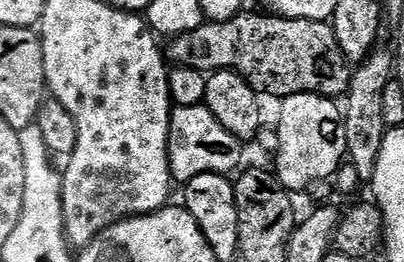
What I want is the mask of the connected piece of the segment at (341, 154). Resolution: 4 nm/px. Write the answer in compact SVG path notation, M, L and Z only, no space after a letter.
M295 94L283 99L280 106L280 123L276 126L276 142L280 147L276 150L276 179L290 192L304 190L315 182L324 182L333 177L346 162L348 149L346 148L346 124L343 109L333 99L324 98L320 94Z

